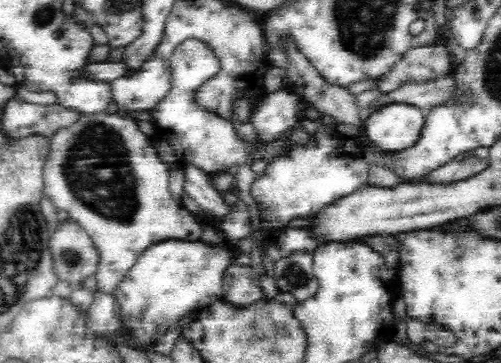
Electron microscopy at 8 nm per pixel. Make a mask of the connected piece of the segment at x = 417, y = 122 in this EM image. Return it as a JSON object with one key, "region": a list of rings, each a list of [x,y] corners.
{"region":[[[388,104],[363,121],[363,132],[380,151],[398,152],[412,146],[420,134],[424,111],[409,104]]]}

